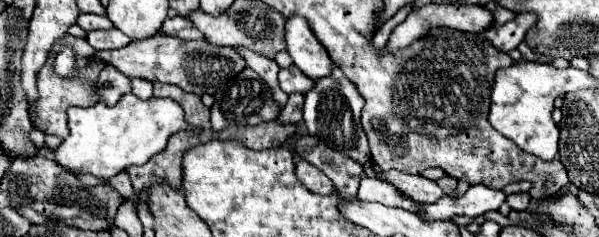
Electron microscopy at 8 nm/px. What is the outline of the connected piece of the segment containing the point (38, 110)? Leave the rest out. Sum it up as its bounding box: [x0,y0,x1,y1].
[30,36,104,138]

